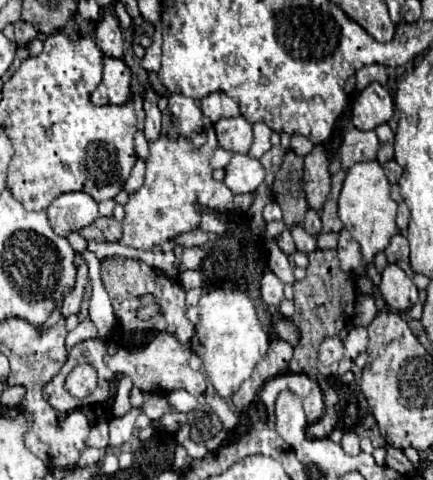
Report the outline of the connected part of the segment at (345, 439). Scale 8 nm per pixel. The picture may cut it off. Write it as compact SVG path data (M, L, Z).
M344 432L342 436L342 448L348 452L348 454L358 454L360 452L360 438L354 434L354 432Z

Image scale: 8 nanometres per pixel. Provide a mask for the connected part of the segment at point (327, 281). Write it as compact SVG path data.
M316 250L310 254L310 266L306 270L306 279L296 281L293 289L296 314L292 316L292 322L300 330L300 342L294 346L294 356L290 360L288 370L316 378L316 372L312 372L312 368L316 368L320 342L326 337L338 334L354 316L354 304L356 304L354 280L348 272L340 268L340 262L334 250Z

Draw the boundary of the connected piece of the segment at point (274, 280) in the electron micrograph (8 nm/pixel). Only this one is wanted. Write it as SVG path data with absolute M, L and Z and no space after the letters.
M266 272L262 278L262 286L260 286L260 294L264 304L272 304L278 306L284 300L284 284L278 280L278 276L274 272Z

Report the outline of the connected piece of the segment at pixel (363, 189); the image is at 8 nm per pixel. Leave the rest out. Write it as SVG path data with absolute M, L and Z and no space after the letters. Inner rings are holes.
M376 160L358 162L348 168L340 198L338 198L338 218L352 238L360 244L364 262L370 264L374 254L384 250L390 238L398 232L396 228L396 202L390 198L390 184L386 180L384 168Z

